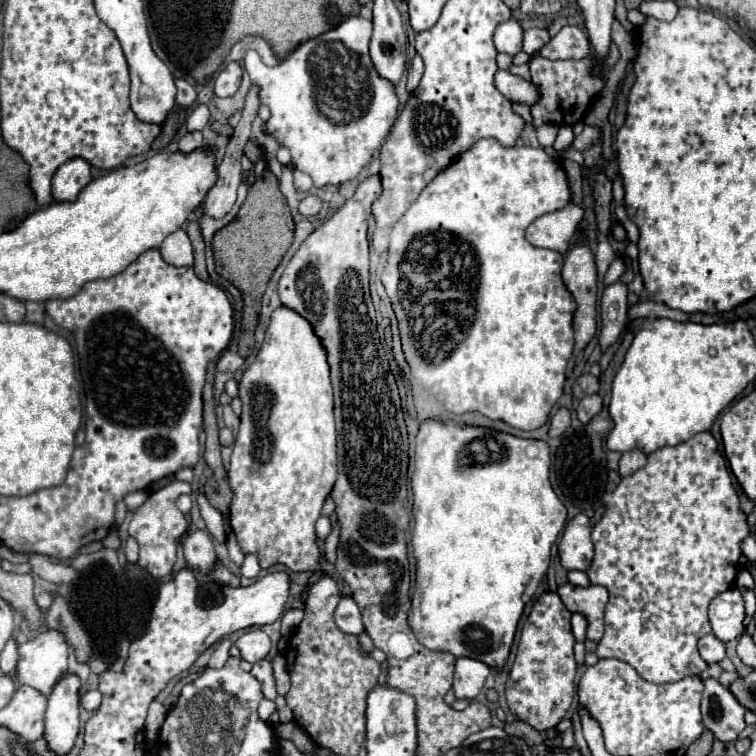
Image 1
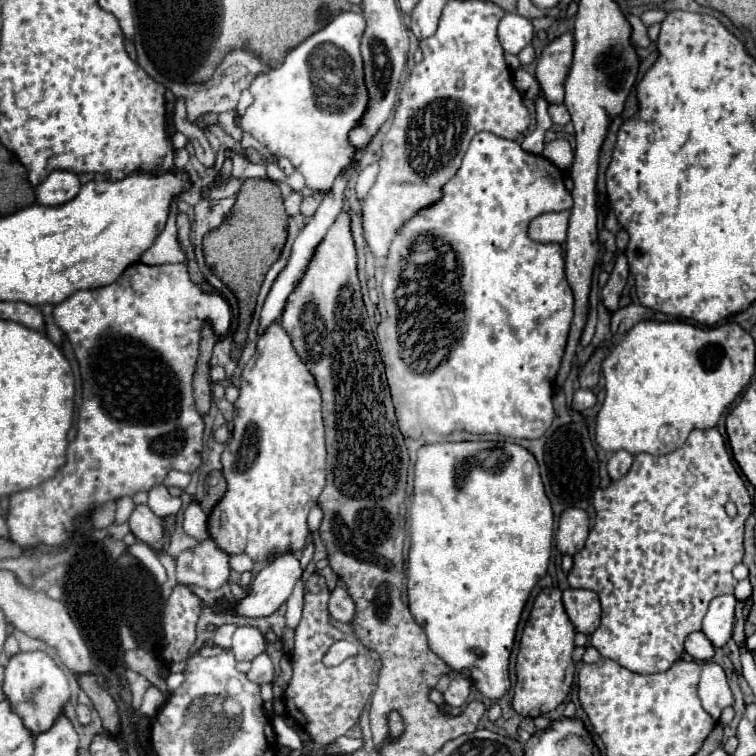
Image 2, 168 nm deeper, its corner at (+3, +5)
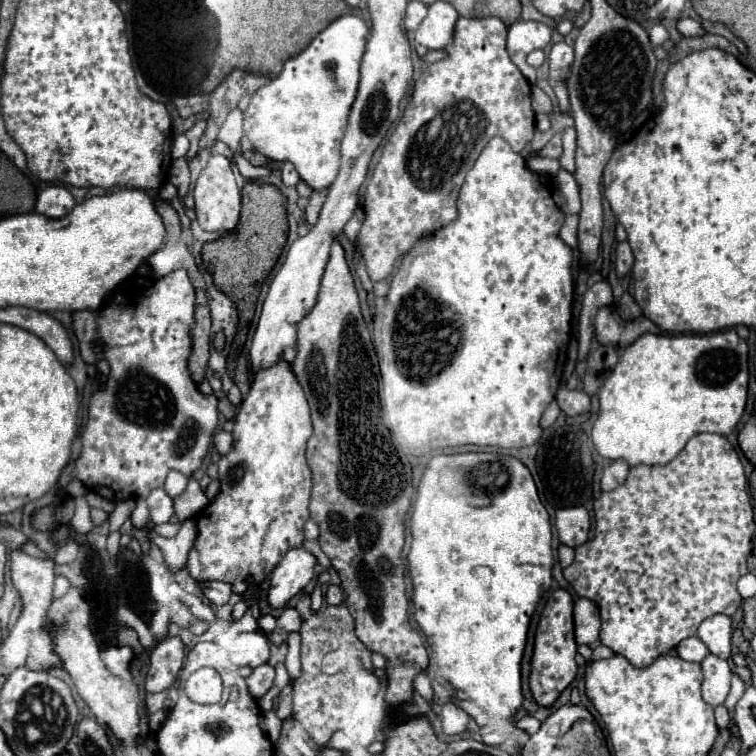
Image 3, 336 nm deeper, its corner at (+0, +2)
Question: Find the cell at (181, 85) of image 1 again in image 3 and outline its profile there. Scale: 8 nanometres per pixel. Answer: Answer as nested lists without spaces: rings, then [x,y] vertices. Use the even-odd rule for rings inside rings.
[[[213,155],[207,163],[207,167],[201,171],[195,191],[195,213],[197,213],[197,221],[205,231],[231,231],[237,225],[239,219],[239,209],[241,209],[241,193],[237,189],[233,171],[231,171],[231,163],[221,157],[221,155]]]

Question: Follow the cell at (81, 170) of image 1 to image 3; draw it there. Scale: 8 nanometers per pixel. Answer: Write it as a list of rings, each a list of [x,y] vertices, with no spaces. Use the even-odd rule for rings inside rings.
[[[49,185],[49,187],[39,191],[35,211],[45,215],[45,217],[59,219],[59,217],[65,217],[73,209],[73,205],[75,205],[75,199],[73,199],[73,195],[69,193],[67,187]]]

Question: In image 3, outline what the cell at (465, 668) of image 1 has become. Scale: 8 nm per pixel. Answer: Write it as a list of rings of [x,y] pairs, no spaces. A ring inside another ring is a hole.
[[[445,703],[443,705],[443,713],[441,713],[441,721],[443,721],[443,731],[447,735],[459,735],[467,729],[467,721],[469,715],[455,703]]]

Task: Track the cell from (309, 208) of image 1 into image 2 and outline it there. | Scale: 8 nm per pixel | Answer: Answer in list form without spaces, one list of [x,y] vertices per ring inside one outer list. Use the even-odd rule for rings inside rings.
[[[314,192],[314,194],[310,194],[310,196],[306,196],[304,200],[302,200],[302,216],[304,218],[310,218],[314,212],[316,212],[316,208],[318,208],[318,204],[322,202],[322,192]]]

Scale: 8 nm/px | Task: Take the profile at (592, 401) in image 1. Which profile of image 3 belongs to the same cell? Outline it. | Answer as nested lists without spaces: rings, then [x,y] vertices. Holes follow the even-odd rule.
[[[561,387],[557,391],[557,403],[567,415],[581,415],[581,413],[591,411],[591,397],[581,389],[569,391],[569,389]]]

